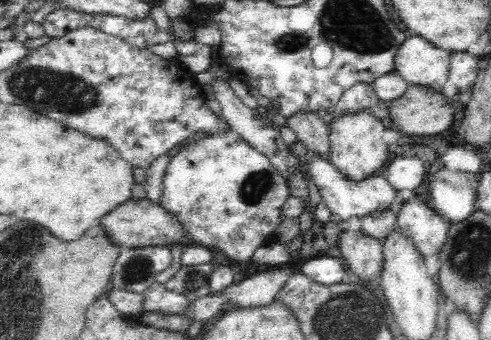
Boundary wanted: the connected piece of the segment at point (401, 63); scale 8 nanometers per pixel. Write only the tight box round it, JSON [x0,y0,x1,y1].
[394,36,449,91]

